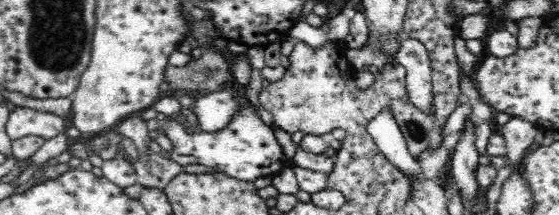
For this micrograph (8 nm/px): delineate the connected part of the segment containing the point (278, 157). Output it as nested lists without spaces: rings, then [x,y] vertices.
[[[235,92],[239,109],[229,119],[229,123],[219,131],[187,131],[183,123],[168,118],[161,123],[163,136],[172,143],[171,158],[180,165],[205,165],[217,169],[217,173],[228,175],[241,181],[255,181],[259,177],[274,177],[287,167],[287,158],[276,140],[273,129],[261,119],[251,104],[251,97],[246,92]]]

